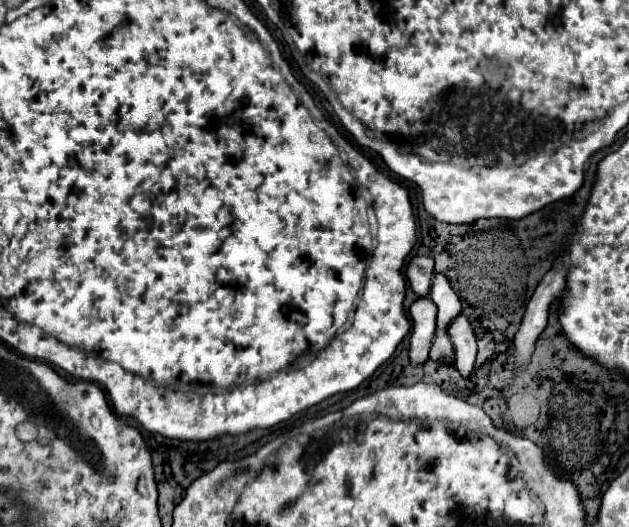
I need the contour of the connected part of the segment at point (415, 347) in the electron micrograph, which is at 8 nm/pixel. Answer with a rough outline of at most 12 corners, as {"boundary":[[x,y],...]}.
{"boundary":[[416,299],[410,307],[410,361],[428,361],[436,305]]}

